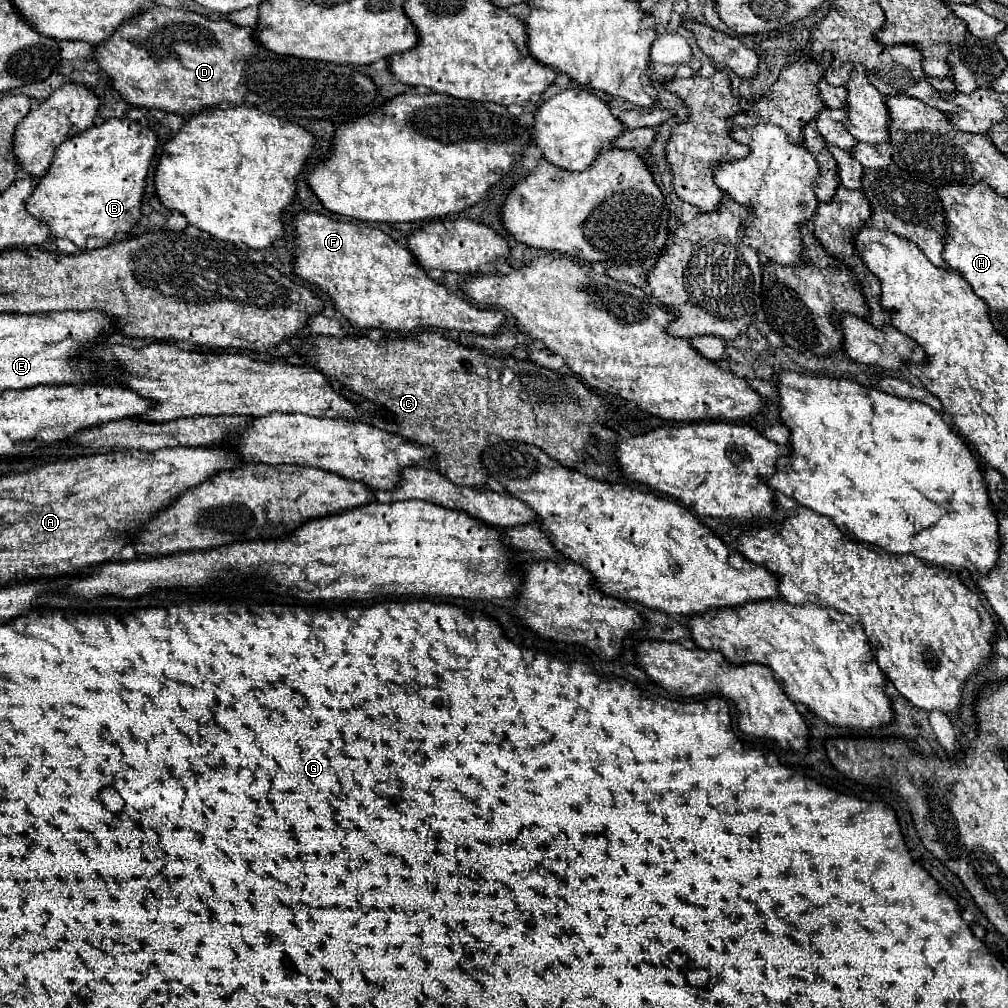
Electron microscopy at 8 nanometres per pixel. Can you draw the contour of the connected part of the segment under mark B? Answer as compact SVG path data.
M108 119L102 125L90 127L64 141L48 167L48 173L36 183L32 195L26 199L26 209L32 217L50 227L54 239L70 239L76 247L84 247L88 237L102 237L106 241L114 239L118 231L130 231L140 219L140 203L144 195L144 179L150 161L156 153L156 135L152 129L142 127L130 119Z

